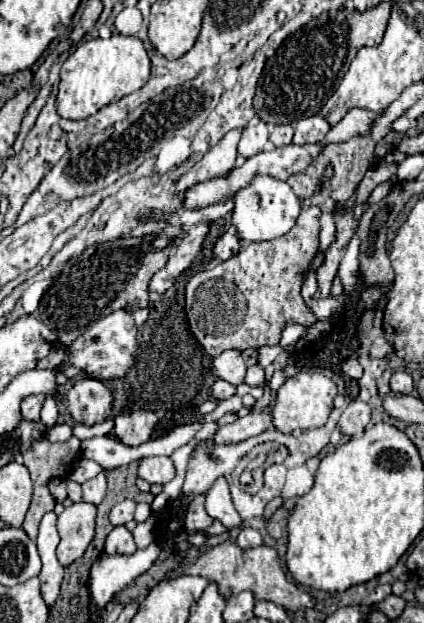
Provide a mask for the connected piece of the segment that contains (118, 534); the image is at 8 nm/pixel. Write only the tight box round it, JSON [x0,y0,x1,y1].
[106,526,136,554]

